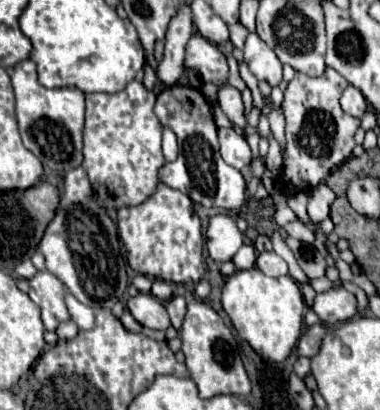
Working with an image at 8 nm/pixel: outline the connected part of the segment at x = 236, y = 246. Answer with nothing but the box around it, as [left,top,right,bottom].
[206,214,244,264]

